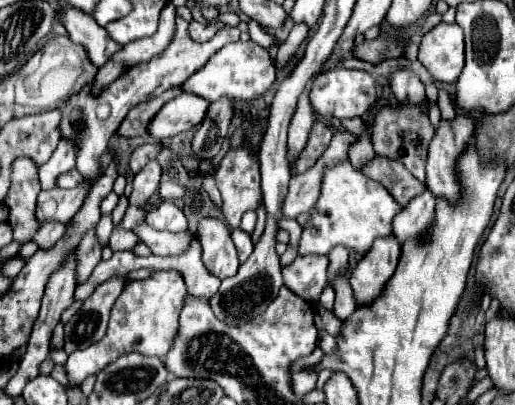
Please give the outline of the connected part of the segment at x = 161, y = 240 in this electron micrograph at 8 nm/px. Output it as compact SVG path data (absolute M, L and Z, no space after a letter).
M141 222L137 228L133 228L133 234L139 236L143 244L149 246L149 250L157 256L173 256L181 254L189 246L189 232L157 232L149 224Z

